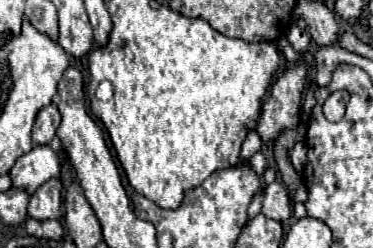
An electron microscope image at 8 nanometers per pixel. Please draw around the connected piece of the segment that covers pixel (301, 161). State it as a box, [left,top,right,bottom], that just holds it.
[290,142,307,172]

